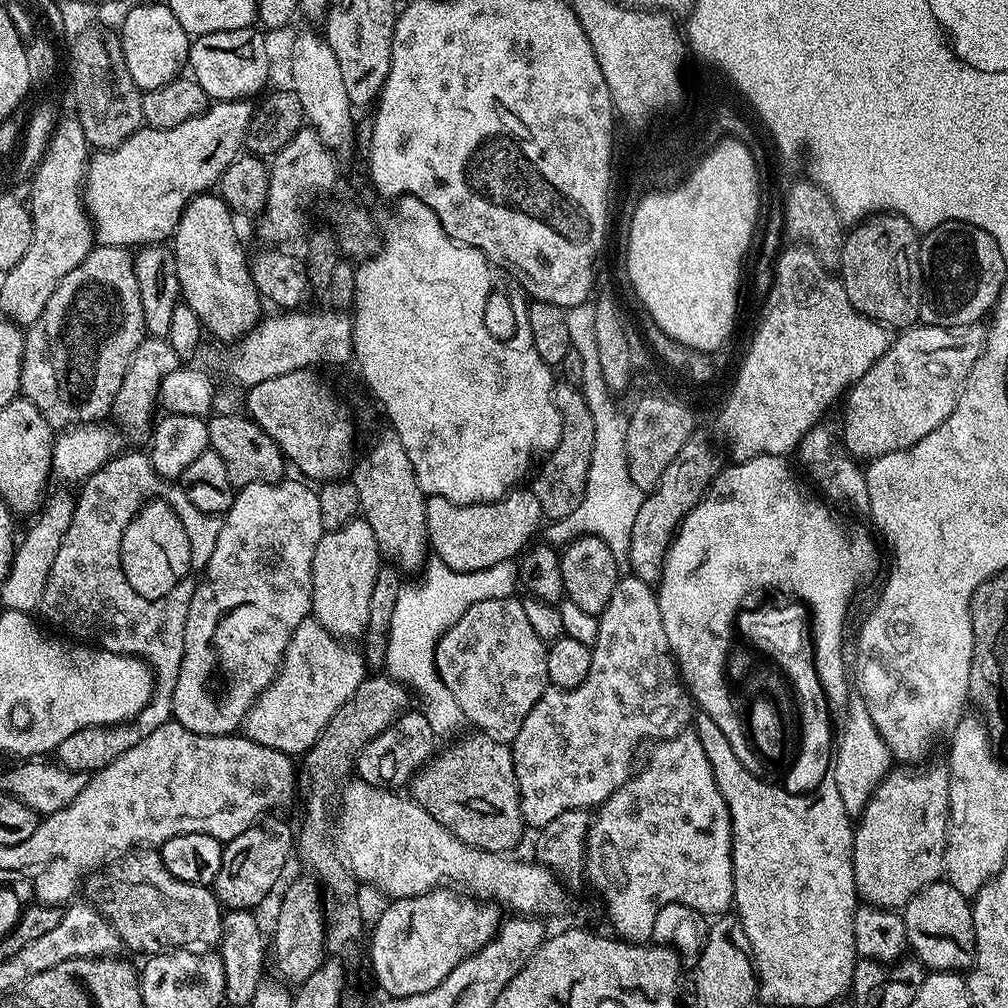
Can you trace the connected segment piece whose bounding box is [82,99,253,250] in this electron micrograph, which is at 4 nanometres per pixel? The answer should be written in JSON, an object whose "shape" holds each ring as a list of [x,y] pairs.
{"shape":[[[247,99],[222,100],[213,103],[208,111],[182,122],[182,126],[141,126],[118,147],[93,151],[88,161],[86,183],[82,191],[84,207],[88,209],[94,225],[95,243],[100,246],[109,244],[115,248],[132,250],[137,246],[167,241],[175,233],[184,207],[196,196],[215,189],[226,166],[230,166],[230,162],[234,162],[236,157],[241,155],[252,109],[253,105]]]}

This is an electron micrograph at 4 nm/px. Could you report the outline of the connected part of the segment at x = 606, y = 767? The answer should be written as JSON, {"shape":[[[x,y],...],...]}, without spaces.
{"shape":[[[631,574],[621,575],[617,585],[614,586],[610,602],[606,604],[606,608],[602,610],[599,617],[598,638],[596,643],[591,645],[592,665],[590,666],[590,674],[586,674],[583,682],[573,688],[553,688],[551,686],[545,688],[542,698],[538,698],[538,702],[534,702],[534,710],[530,710],[530,714],[526,714],[526,722],[522,722],[522,730],[518,730],[516,737],[510,741],[512,757],[516,763],[516,781],[520,791],[520,809],[524,815],[525,825],[532,830],[544,828],[546,822],[554,822],[554,818],[558,818],[558,814],[569,812],[575,808],[581,810],[599,808],[601,804],[608,801],[610,794],[614,794],[614,790],[618,790],[618,786],[625,784],[628,781],[628,777],[633,775],[632,759],[635,758],[640,744],[646,743],[647,740],[659,742],[661,740],[669,740],[672,736],[677,736],[678,733],[685,731],[689,727],[690,721],[694,716],[694,701],[681,677],[680,669],[676,667],[676,658],[670,650],[670,642],[666,638],[666,629],[662,627],[660,602],[653,587],[642,582],[637,576]]]}

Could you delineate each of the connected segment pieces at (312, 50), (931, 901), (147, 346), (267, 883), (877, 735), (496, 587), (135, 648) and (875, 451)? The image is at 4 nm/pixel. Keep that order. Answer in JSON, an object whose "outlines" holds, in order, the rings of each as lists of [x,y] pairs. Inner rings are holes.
{"outlines":[[[[319,31],[316,32],[300,32],[292,44],[290,88],[298,94],[298,102],[302,102],[304,119],[316,131],[320,141],[327,148],[339,150],[353,143],[354,109],[346,94],[346,85],[342,83],[342,69],[338,67],[338,58],[334,58],[334,50],[330,50],[327,39]]],[[[947,882],[928,884],[902,909],[908,947],[925,969],[955,972],[971,969],[976,962],[976,935],[969,897]]],[[[148,336],[138,346],[138,350],[134,350],[134,354],[130,354],[130,362],[126,366],[122,386],[114,398],[110,413],[111,419],[116,419],[114,421],[115,427],[125,437],[128,435],[130,439],[136,440],[139,436],[147,437],[149,435],[154,424],[154,417],[158,412],[162,378],[166,378],[166,374],[170,374],[176,368],[181,367],[181,364],[178,354],[174,354],[174,350],[169,346],[167,339],[159,336]]],[[[265,819],[263,822],[251,824],[238,838],[227,841],[224,844],[222,854],[222,866],[218,866],[218,874],[214,891],[217,900],[225,909],[247,908],[249,910],[259,909],[259,904],[271,894],[276,888],[276,883],[280,880],[280,875],[284,872],[284,867],[288,864],[288,859],[294,856],[294,828],[284,820]]],[[[854,698],[848,704],[848,717],[844,720],[844,733],[839,733],[834,748],[834,763],[831,766],[830,779],[838,786],[842,794],[842,806],[846,806],[849,816],[856,818],[863,812],[874,790],[892,771],[894,761],[892,751],[886,746],[882,734],[870,718],[870,710],[860,698]]],[[[432,558],[419,573],[417,584],[405,583],[400,589],[398,602],[394,602],[394,614],[390,614],[382,668],[393,680],[420,695],[424,703],[422,711],[426,722],[430,722],[433,737],[450,735],[464,720],[464,711],[458,706],[454,694],[446,690],[446,682],[442,682],[436,670],[438,642],[442,634],[446,634],[446,630],[450,630],[466,610],[470,610],[470,606],[487,600],[515,597],[518,592],[516,565],[516,560],[507,560],[498,562],[498,566],[486,566],[486,570],[459,572],[446,566],[446,562]]],[[[140,452],[117,454],[103,464],[93,476],[79,485],[76,496],[74,518],[70,518],[70,530],[62,538],[62,546],[58,546],[58,555],[54,557],[54,566],[50,566],[50,578],[46,578],[46,590],[42,594],[42,602],[38,609],[39,615],[44,615],[52,624],[61,624],[68,632],[73,632],[80,642],[91,642],[93,645],[105,648],[108,652],[120,652],[123,656],[138,656],[152,669],[154,683],[152,697],[144,709],[132,720],[123,724],[113,724],[103,728],[83,728],[81,732],[70,734],[56,749],[59,763],[69,772],[91,774],[100,771],[114,758],[126,754],[130,746],[138,746],[142,738],[154,734],[158,726],[169,723],[173,719],[174,686],[178,686],[178,670],[182,670],[182,654],[184,653],[184,635],[186,634],[186,614],[190,610],[190,598],[194,594],[198,580],[189,574],[181,578],[172,590],[157,600],[144,598],[134,590],[126,580],[120,561],[120,547],[123,532],[127,524],[135,518],[141,505],[153,498],[163,500],[176,512],[179,522],[185,527],[187,541],[190,542],[192,555],[191,571],[203,573],[210,562],[210,554],[214,554],[214,542],[220,529],[215,515],[198,510],[190,498],[186,498],[184,489],[173,481],[165,480],[154,470],[151,459]]],[[[925,324],[923,326],[913,326],[903,329],[893,339],[892,345],[886,350],[886,354],[882,354],[882,358],[878,358],[872,363],[872,369],[866,374],[862,374],[862,378],[857,384],[847,389],[846,398],[848,396],[848,401],[844,404],[844,436],[848,439],[849,446],[847,445],[847,447],[850,449],[851,455],[864,462],[875,460],[876,457],[887,452],[897,452],[903,448],[914,446],[922,438],[926,438],[926,434],[930,434],[930,430],[942,426],[942,422],[946,422],[946,418],[950,418],[950,414],[956,405],[956,400],[960,397],[960,392],[964,389],[964,383],[968,381],[968,371],[970,371],[974,363],[974,354],[979,354],[984,350],[985,339],[986,332],[980,324],[971,324],[965,328],[939,328],[938,326]]]]}

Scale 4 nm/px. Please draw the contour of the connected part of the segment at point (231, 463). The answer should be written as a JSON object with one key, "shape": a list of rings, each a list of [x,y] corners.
{"shape":[[[247,415],[216,416],[208,420],[208,447],[226,462],[226,475],[233,489],[239,490],[251,484],[278,484],[285,479],[286,457],[284,452]]]}

